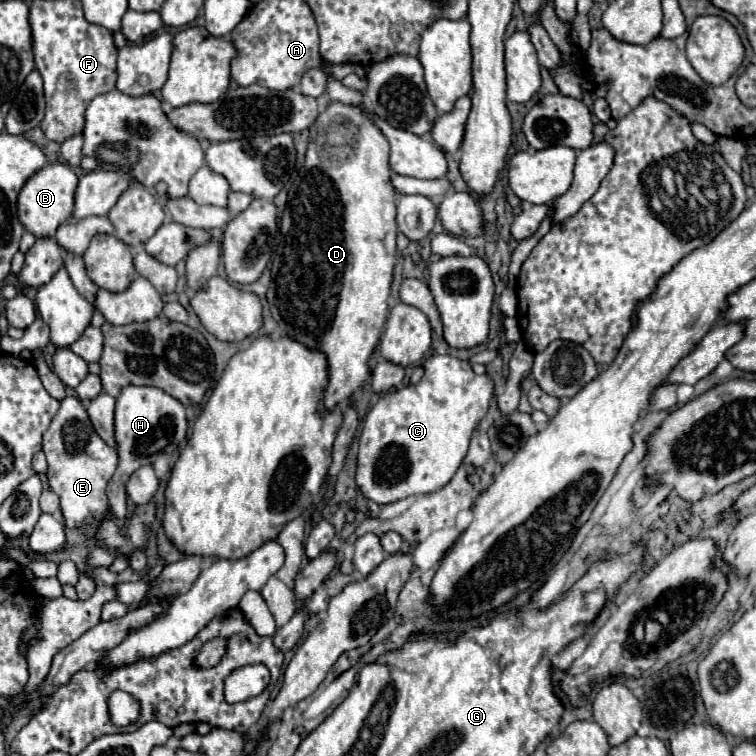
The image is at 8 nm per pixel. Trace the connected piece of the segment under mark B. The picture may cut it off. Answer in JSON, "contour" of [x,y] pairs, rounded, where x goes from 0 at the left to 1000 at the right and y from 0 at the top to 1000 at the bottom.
{"contour":[[[69,216],[45,229],[24,258],[24,287],[34,306],[48,313],[71,313],[74,303],[95,287],[95,266],[101,261],[103,231],[85,216]]]}

